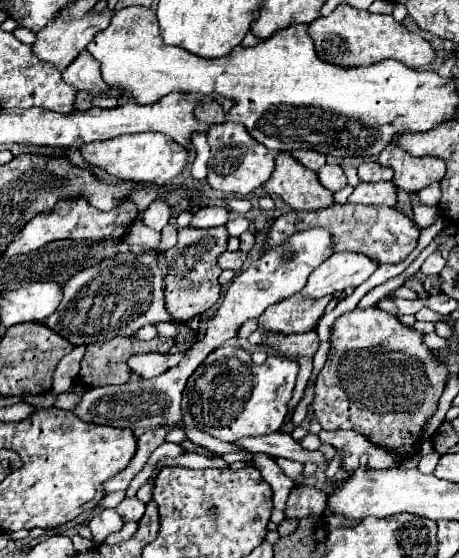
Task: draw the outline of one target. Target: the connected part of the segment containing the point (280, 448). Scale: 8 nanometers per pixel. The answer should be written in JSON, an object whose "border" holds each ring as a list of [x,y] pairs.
{"border":[[[270,433],[270,435],[258,435],[258,437],[244,437],[234,441],[234,445],[242,447],[248,453],[266,453],[270,457],[286,457],[300,463],[326,463],[324,455],[320,451],[306,451],[300,443],[296,443],[290,435],[284,433]]]}

